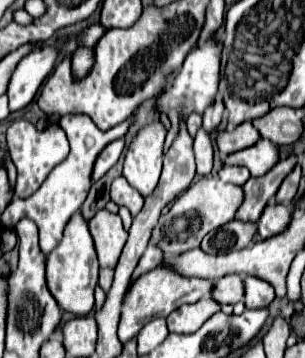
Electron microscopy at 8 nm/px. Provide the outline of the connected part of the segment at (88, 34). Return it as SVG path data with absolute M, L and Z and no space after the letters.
M92 25L88 27L82 35L80 35L80 45L88 45L88 47L94 47L98 43L98 39L104 35L104 27L102 25Z

